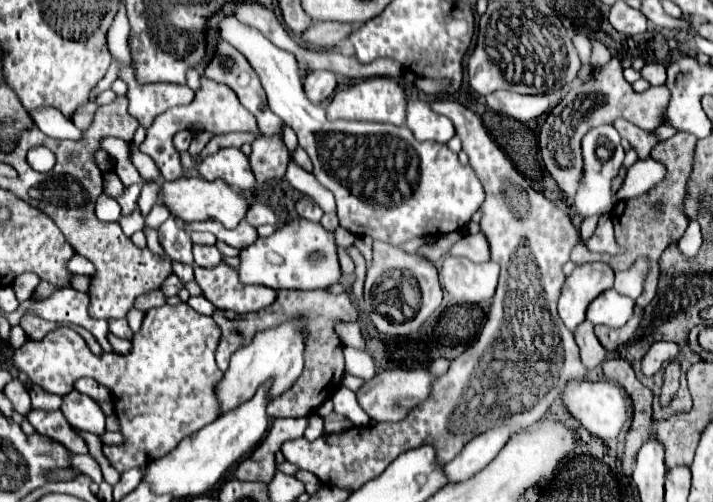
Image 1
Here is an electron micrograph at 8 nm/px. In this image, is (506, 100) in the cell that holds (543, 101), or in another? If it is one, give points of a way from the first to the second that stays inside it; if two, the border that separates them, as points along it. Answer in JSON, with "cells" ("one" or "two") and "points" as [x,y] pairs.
{"cells":"one","points":[[525,103]]}

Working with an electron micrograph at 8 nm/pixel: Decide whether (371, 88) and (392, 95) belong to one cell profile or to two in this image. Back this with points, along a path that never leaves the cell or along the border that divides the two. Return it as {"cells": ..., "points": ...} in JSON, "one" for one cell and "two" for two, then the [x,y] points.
{"cells":"one","points":[[377,101]]}

